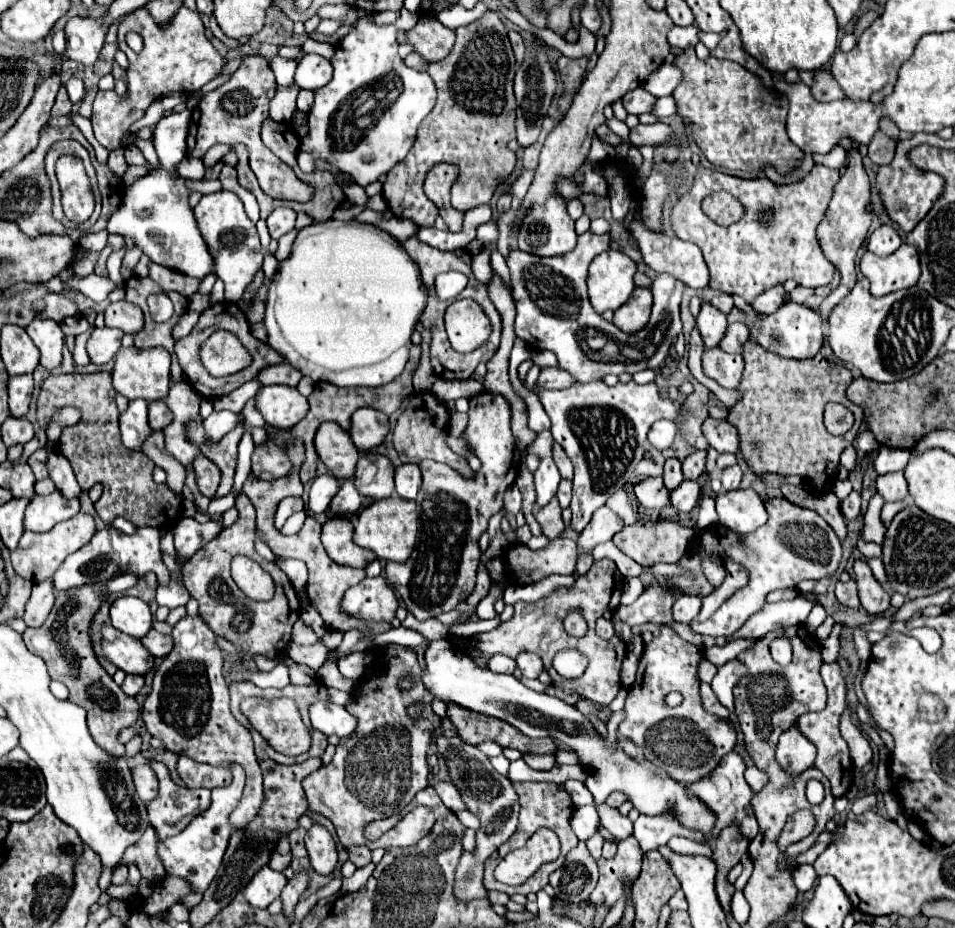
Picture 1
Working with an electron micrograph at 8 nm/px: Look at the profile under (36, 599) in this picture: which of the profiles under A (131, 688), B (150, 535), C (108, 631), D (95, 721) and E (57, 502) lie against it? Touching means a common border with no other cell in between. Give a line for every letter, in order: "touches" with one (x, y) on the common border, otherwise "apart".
A: apart
B: touches (53, 585)
C: apart
D: touches (48, 614)
E: apart

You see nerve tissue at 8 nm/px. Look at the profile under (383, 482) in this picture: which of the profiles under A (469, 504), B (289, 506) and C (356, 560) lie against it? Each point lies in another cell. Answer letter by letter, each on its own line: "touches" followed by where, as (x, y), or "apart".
A: apart
B: apart
C: apart

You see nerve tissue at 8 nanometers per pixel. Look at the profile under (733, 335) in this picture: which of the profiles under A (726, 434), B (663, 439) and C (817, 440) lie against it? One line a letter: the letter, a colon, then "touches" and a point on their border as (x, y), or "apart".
A: apart
B: apart
C: touches (743, 345)

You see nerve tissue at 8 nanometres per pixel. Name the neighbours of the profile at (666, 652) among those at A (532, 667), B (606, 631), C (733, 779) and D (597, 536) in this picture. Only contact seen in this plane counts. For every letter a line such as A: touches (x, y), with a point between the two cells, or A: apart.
A: apart
B: apart
C: touches (712, 770)
D: apart

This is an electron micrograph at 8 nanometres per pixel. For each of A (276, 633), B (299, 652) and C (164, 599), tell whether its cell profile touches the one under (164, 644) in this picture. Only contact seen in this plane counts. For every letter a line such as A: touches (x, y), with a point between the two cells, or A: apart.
A: apart
B: apart
C: apart

